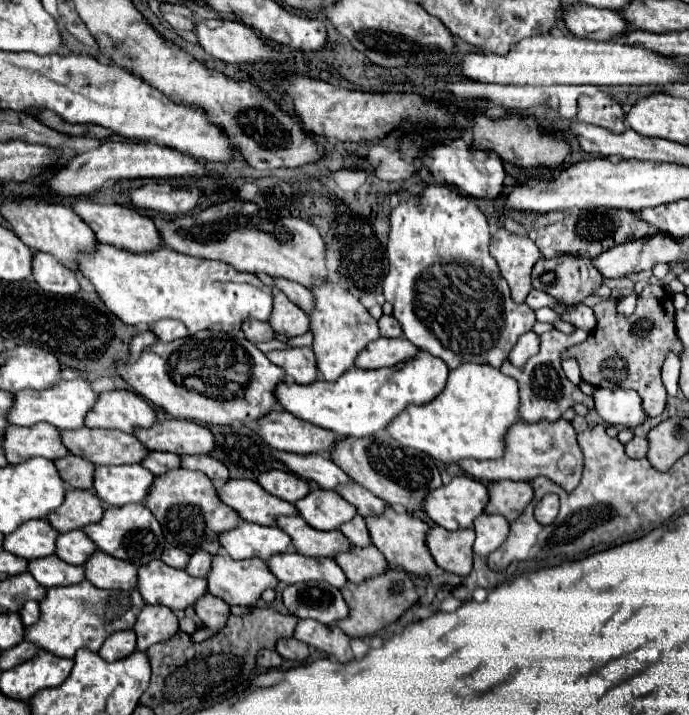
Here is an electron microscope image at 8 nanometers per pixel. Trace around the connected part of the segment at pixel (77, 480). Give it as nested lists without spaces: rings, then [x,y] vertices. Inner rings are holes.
[[[67,454],[59,460],[55,460],[53,464],[59,470],[59,474],[61,474],[61,478],[65,480],[67,486],[71,486],[71,488],[91,488],[93,470],[95,470],[95,466],[91,462],[85,462],[79,456]]]

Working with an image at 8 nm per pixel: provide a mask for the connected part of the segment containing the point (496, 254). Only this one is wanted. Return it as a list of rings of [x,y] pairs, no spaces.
[[[499,228],[491,238],[489,250],[501,270],[501,276],[511,288],[513,300],[525,302],[531,290],[531,270],[541,258],[535,242],[529,236],[517,236]]]

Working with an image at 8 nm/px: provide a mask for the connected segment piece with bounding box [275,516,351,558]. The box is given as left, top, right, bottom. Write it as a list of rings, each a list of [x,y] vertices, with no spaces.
[[[279,516],[275,518],[275,522],[283,532],[291,536],[291,542],[299,554],[315,556],[315,558],[319,556],[333,558],[335,554],[347,552],[351,548],[351,544],[343,538],[343,534],[339,534],[339,530],[331,530],[331,532],[315,530],[307,526],[307,522],[303,522],[301,516]]]

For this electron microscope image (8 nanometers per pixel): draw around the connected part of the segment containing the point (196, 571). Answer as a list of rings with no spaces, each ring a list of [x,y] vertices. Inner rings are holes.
[[[193,552],[189,562],[187,562],[187,566],[185,566],[187,574],[199,576],[199,578],[207,578],[207,574],[211,570],[211,558],[213,556],[207,554],[207,552]]]

